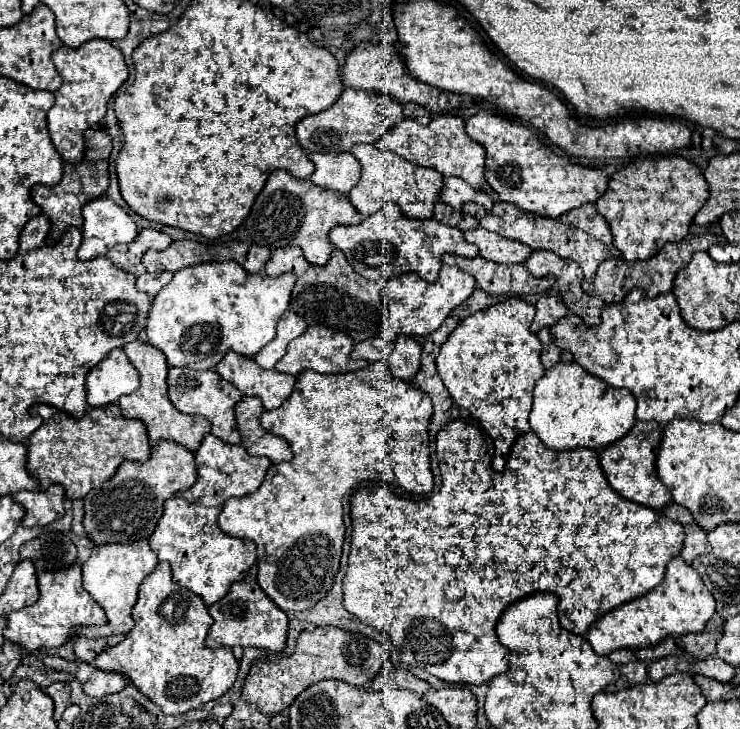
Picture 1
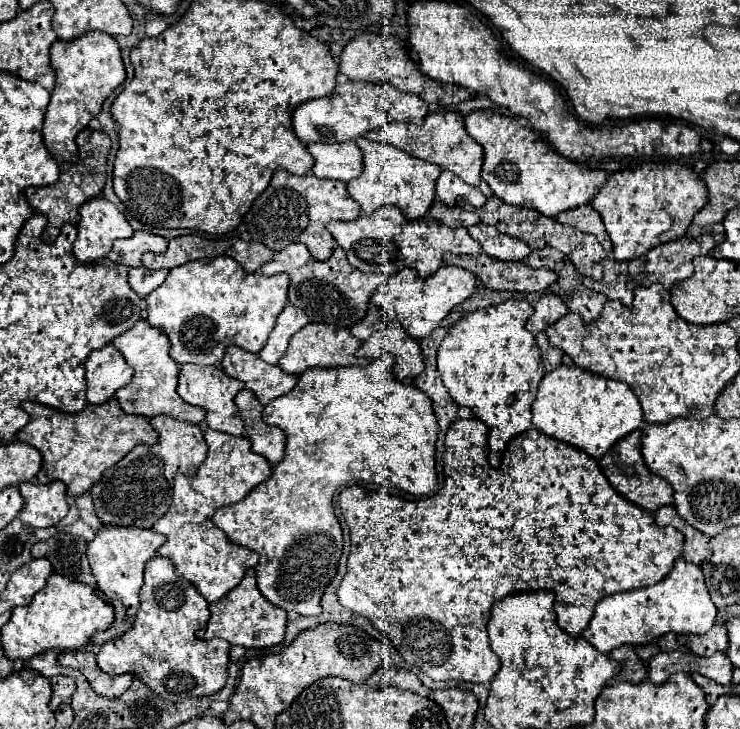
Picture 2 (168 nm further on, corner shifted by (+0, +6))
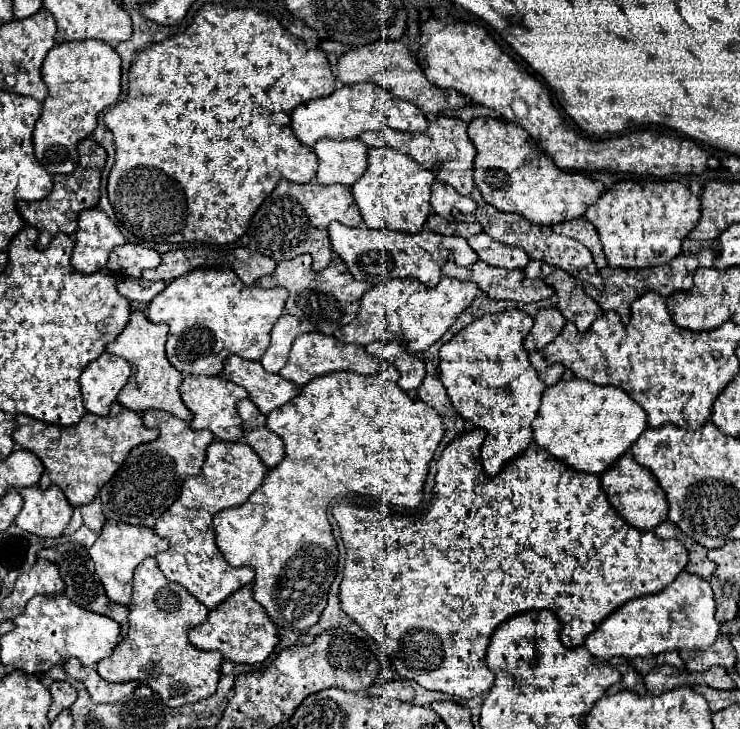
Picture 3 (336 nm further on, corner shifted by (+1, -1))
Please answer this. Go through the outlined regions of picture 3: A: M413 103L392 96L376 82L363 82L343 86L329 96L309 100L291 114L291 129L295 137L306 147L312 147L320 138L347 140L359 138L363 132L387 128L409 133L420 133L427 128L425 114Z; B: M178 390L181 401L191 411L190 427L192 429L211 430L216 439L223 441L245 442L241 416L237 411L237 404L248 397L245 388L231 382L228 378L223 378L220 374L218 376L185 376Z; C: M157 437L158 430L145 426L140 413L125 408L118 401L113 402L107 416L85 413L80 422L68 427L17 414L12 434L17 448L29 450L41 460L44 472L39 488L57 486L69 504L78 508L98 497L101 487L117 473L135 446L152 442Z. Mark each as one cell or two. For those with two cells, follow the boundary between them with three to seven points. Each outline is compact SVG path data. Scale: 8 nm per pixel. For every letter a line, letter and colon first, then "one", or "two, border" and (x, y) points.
A: one
B: one
C: one

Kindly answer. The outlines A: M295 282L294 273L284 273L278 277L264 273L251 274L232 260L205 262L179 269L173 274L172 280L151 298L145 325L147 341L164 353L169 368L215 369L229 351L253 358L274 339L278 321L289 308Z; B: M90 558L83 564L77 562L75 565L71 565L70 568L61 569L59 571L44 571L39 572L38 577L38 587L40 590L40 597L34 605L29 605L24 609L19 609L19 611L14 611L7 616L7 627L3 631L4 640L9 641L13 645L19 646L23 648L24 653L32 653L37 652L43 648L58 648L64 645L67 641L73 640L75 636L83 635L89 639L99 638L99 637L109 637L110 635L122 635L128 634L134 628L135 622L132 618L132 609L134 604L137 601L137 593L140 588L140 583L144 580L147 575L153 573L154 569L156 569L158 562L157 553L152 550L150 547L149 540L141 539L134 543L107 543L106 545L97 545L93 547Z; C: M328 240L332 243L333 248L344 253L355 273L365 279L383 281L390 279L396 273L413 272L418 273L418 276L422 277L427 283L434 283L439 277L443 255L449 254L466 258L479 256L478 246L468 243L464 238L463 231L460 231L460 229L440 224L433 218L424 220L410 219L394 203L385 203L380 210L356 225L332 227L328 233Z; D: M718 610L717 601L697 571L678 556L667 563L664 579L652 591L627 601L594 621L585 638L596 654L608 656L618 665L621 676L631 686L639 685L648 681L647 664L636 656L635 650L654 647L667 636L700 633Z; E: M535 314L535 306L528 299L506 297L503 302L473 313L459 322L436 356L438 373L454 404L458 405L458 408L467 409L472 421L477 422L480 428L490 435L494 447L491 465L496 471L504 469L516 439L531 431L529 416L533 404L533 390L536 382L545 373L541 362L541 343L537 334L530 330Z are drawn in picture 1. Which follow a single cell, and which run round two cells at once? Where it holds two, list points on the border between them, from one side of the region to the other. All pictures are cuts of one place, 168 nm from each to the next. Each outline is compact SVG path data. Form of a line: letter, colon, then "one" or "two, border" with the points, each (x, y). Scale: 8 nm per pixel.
A: one
B: two, border (81, 564), (82, 585), (102, 609), (107, 622), (82, 627), (77, 635)
C: one
D: two, border (634, 650), (631, 648), (620, 648), (606, 655)
E: one

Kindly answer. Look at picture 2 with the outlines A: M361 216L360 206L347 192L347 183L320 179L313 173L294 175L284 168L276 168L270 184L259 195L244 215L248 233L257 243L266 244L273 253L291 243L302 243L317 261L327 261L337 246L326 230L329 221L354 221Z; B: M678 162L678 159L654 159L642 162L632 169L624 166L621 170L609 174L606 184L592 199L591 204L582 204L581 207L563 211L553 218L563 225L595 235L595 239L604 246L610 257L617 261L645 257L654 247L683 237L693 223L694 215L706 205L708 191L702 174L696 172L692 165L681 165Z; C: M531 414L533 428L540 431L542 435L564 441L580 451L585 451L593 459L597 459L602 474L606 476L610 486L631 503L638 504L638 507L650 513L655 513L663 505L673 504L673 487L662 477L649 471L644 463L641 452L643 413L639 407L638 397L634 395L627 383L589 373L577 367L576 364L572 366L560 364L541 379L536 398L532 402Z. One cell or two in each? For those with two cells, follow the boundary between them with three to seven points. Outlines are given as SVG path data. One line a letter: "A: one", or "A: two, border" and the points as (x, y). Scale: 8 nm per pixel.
A: one
B: two, border (591, 203), (611, 241), (612, 251), (610, 255)
C: two, border (642, 428), (636, 428), (619, 438), (598, 460)

